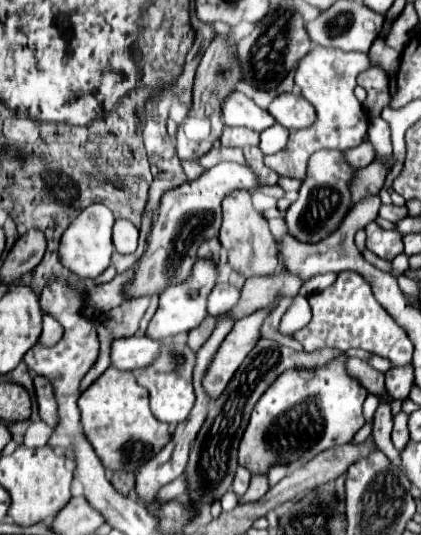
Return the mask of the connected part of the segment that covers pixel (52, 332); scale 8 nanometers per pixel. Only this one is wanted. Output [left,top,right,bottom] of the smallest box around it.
[39,315,61,346]

